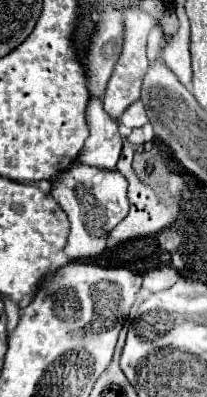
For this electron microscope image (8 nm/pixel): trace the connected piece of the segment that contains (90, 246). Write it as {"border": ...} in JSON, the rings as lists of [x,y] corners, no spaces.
{"border":[[[78,165],[72,171],[64,173],[58,181],[52,183],[52,197],[56,203],[66,211],[72,229],[68,235],[68,243],[64,253],[68,259],[86,259],[96,257],[108,249],[108,233],[126,217],[128,213],[128,199],[126,199],[126,179],[118,171],[106,171],[98,167]]]}

